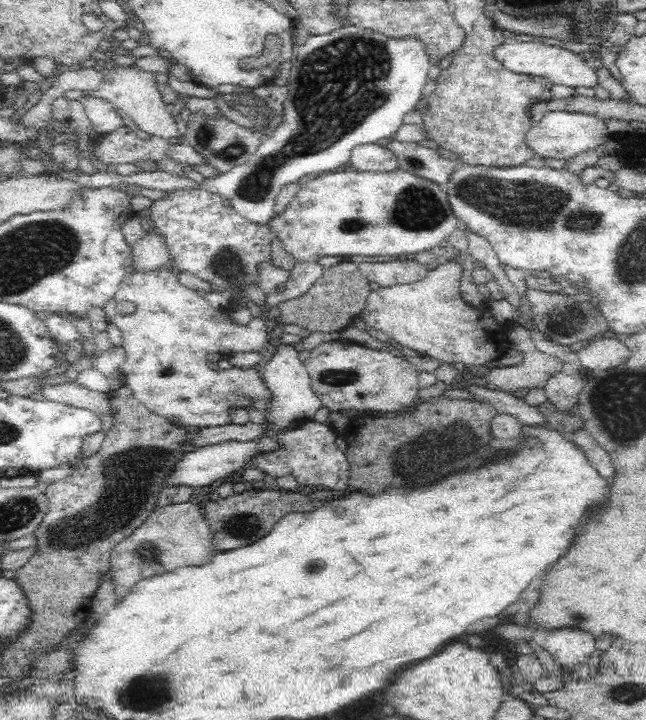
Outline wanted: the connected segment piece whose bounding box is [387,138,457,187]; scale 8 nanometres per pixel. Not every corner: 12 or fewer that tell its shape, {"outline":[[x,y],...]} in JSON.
{"outline":[[395,138],[398,166],[445,187],[456,164],[436,151]]}

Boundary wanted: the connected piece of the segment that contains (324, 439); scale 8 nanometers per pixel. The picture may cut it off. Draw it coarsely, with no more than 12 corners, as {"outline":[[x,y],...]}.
{"outline":[[305,420],[248,466],[302,486],[349,488],[343,436]]}

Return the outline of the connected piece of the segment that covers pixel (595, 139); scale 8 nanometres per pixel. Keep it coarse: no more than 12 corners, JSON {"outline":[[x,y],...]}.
{"outline":[[547,112],[526,133],[538,158],[565,161],[612,136],[592,115]]}

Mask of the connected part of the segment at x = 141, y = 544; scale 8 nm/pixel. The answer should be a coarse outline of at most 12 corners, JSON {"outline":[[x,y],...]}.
{"outline":[[157,507],[109,557],[118,604],[216,552],[200,508]]}

